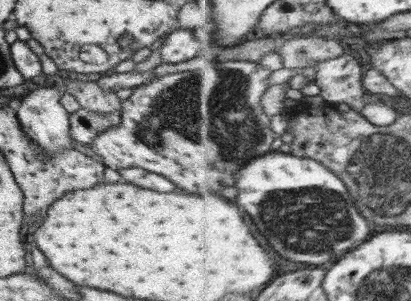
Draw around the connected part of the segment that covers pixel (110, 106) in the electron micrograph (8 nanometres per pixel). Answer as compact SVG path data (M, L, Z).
M66 79L62 83L67 93L77 99L81 108L99 113L120 113L122 101L111 89L100 87L92 81Z

